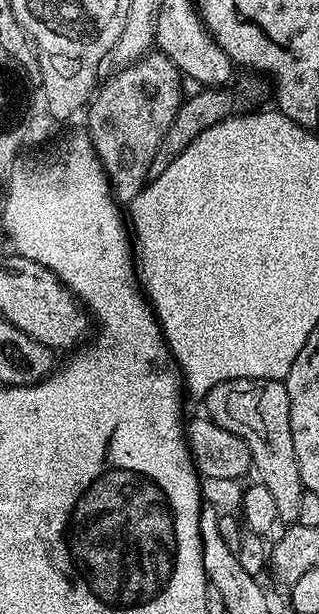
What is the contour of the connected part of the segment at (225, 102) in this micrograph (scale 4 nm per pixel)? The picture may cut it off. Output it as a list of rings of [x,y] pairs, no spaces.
[[[252,76],[256,78],[240,78],[223,88],[200,88],[193,98],[185,97],[180,103],[176,118],[170,123],[170,128],[166,128],[166,136],[162,136],[162,144],[158,144],[158,152],[154,152],[154,160],[150,160],[149,179],[162,176],[170,164],[179,156],[185,148],[188,147],[196,137],[206,128],[210,128],[219,122],[225,122],[226,119],[239,115],[241,112],[252,112],[257,108],[263,107],[264,102],[269,101],[270,86],[263,77]]]

